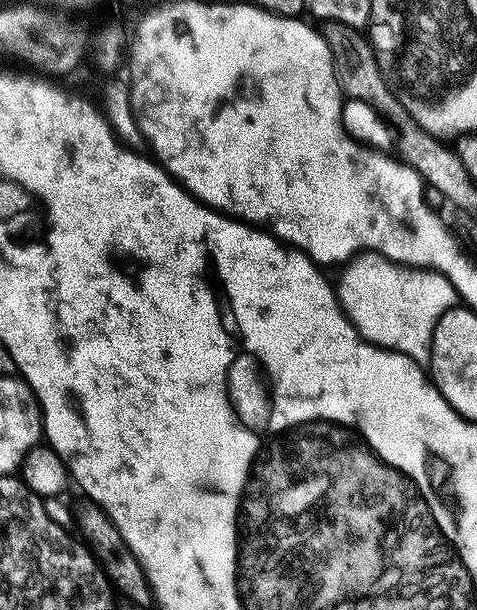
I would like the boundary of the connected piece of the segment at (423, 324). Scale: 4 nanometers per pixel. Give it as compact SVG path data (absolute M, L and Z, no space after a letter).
M372 251L358 253L341 271L341 278L335 281L337 301L363 340L428 366L435 323L459 301L453 284L434 269L401 265Z

